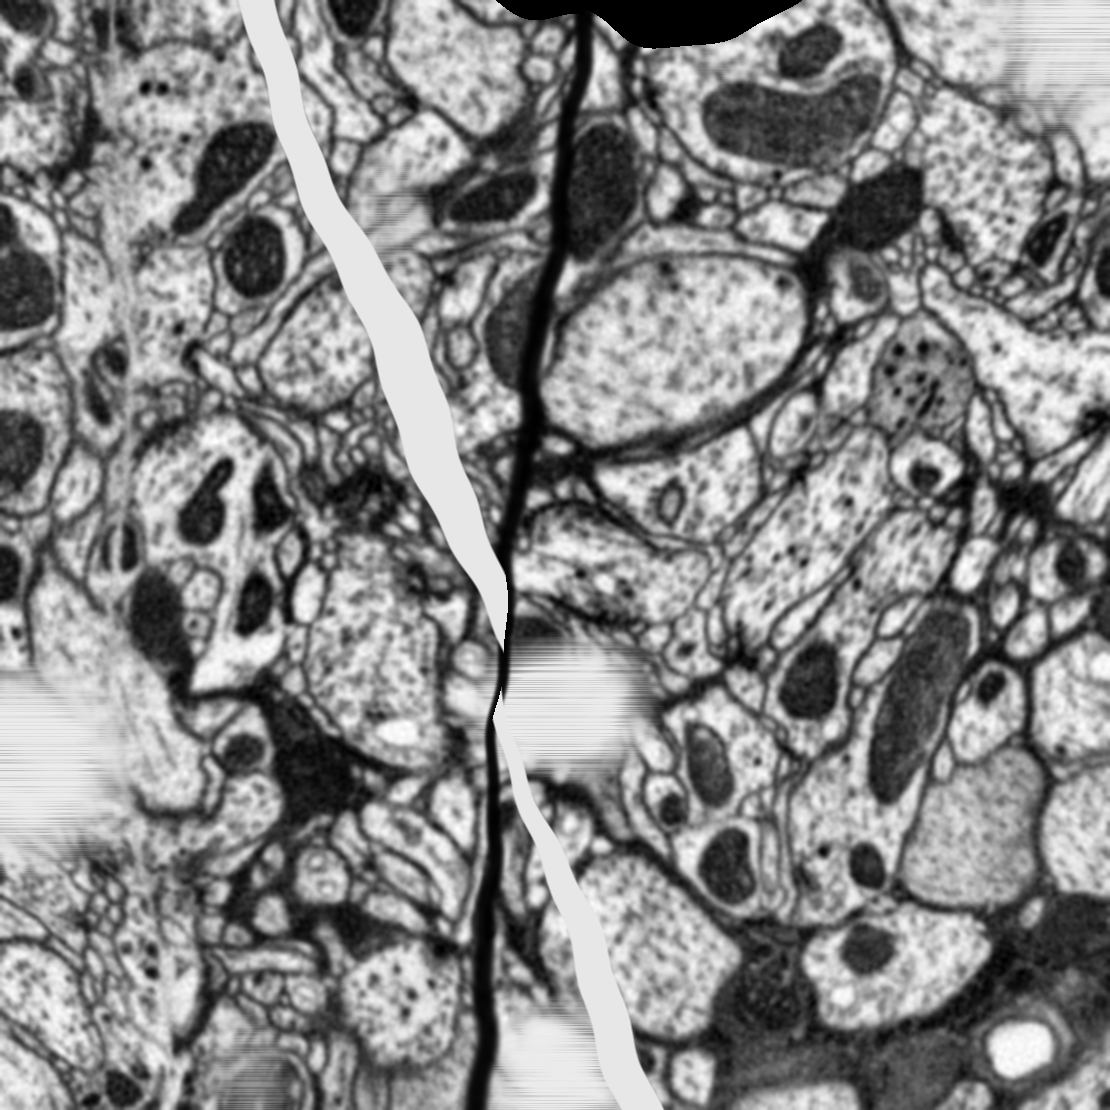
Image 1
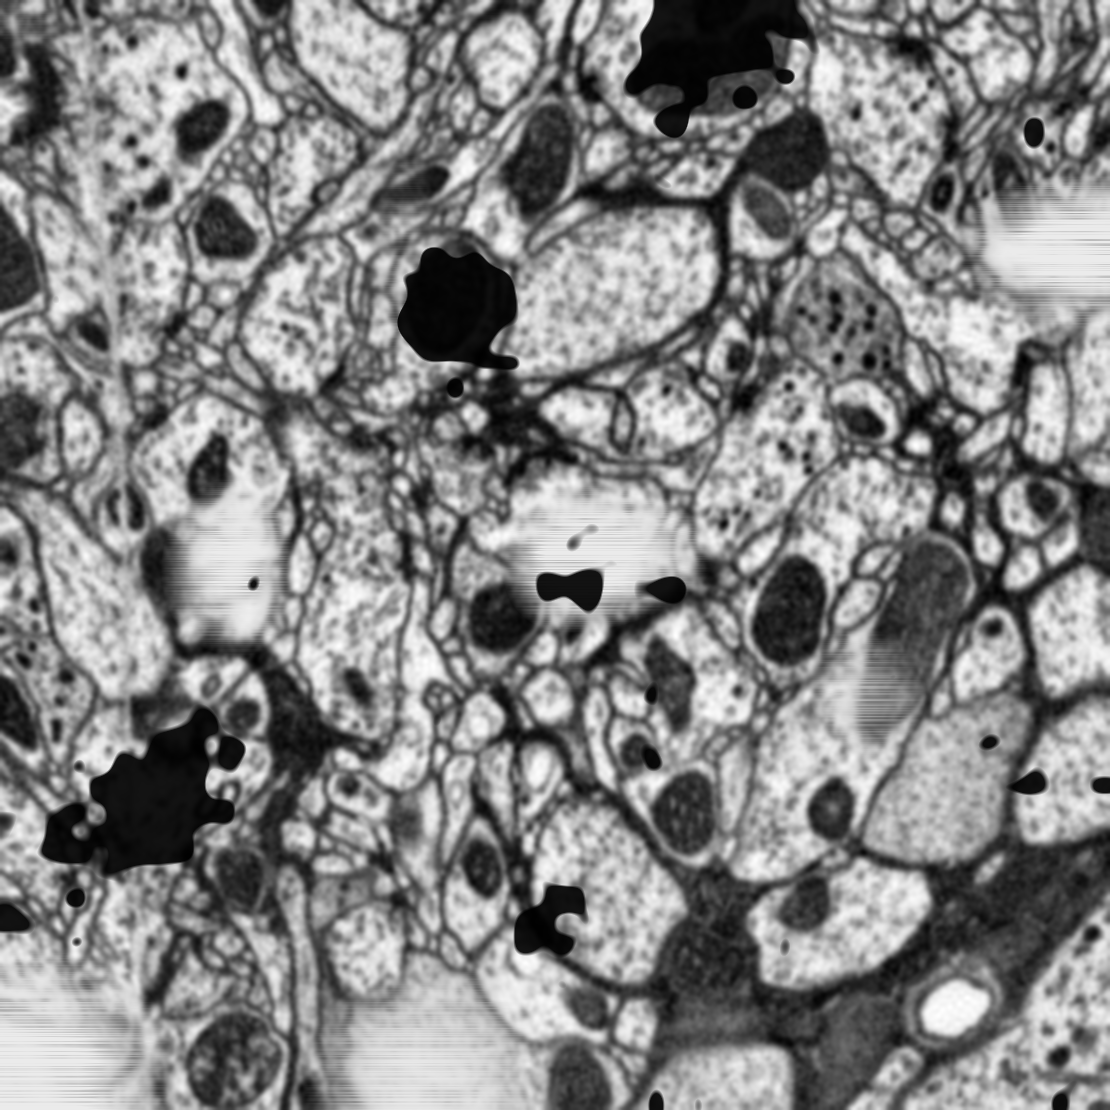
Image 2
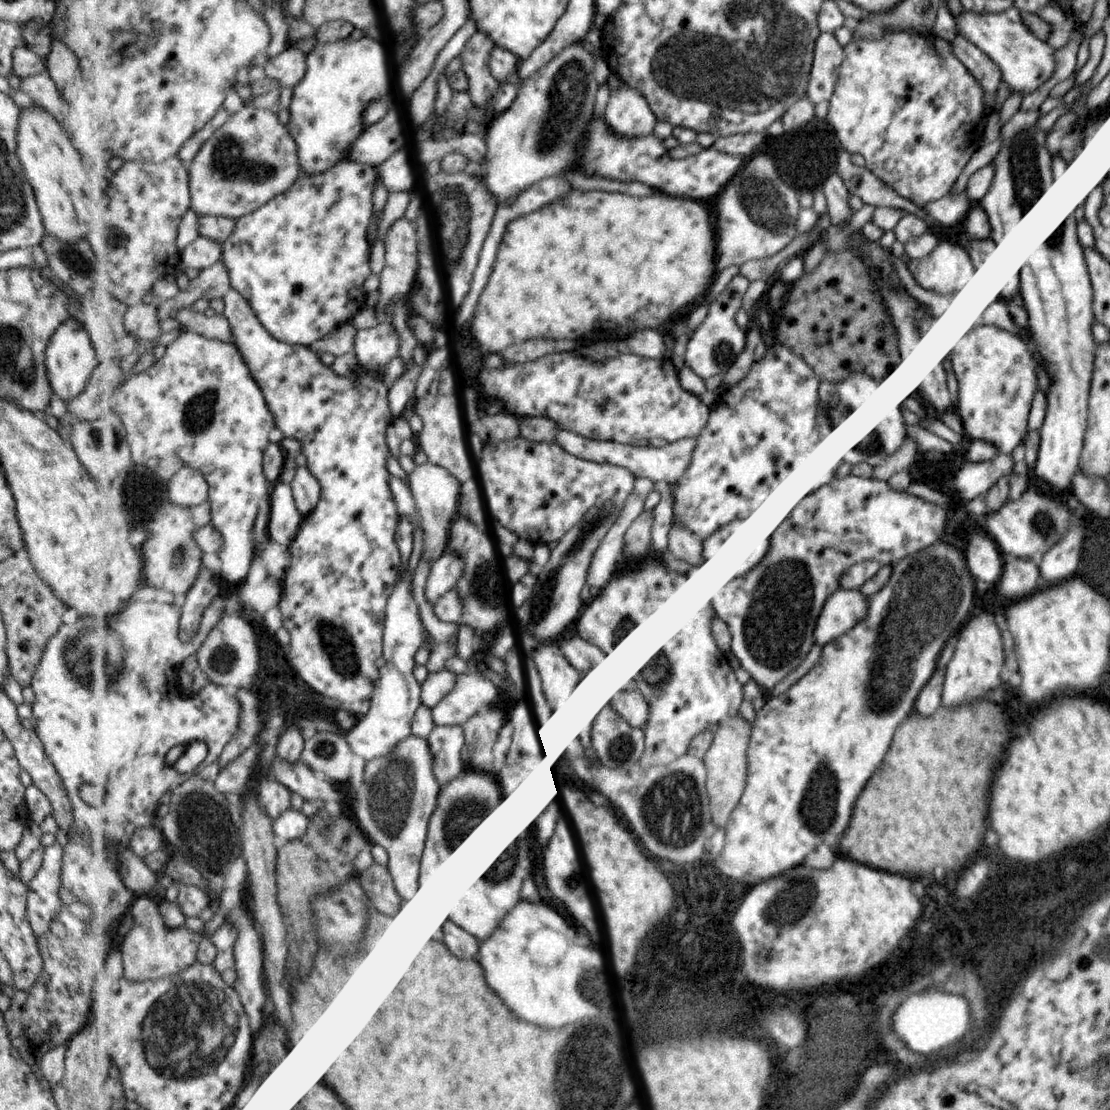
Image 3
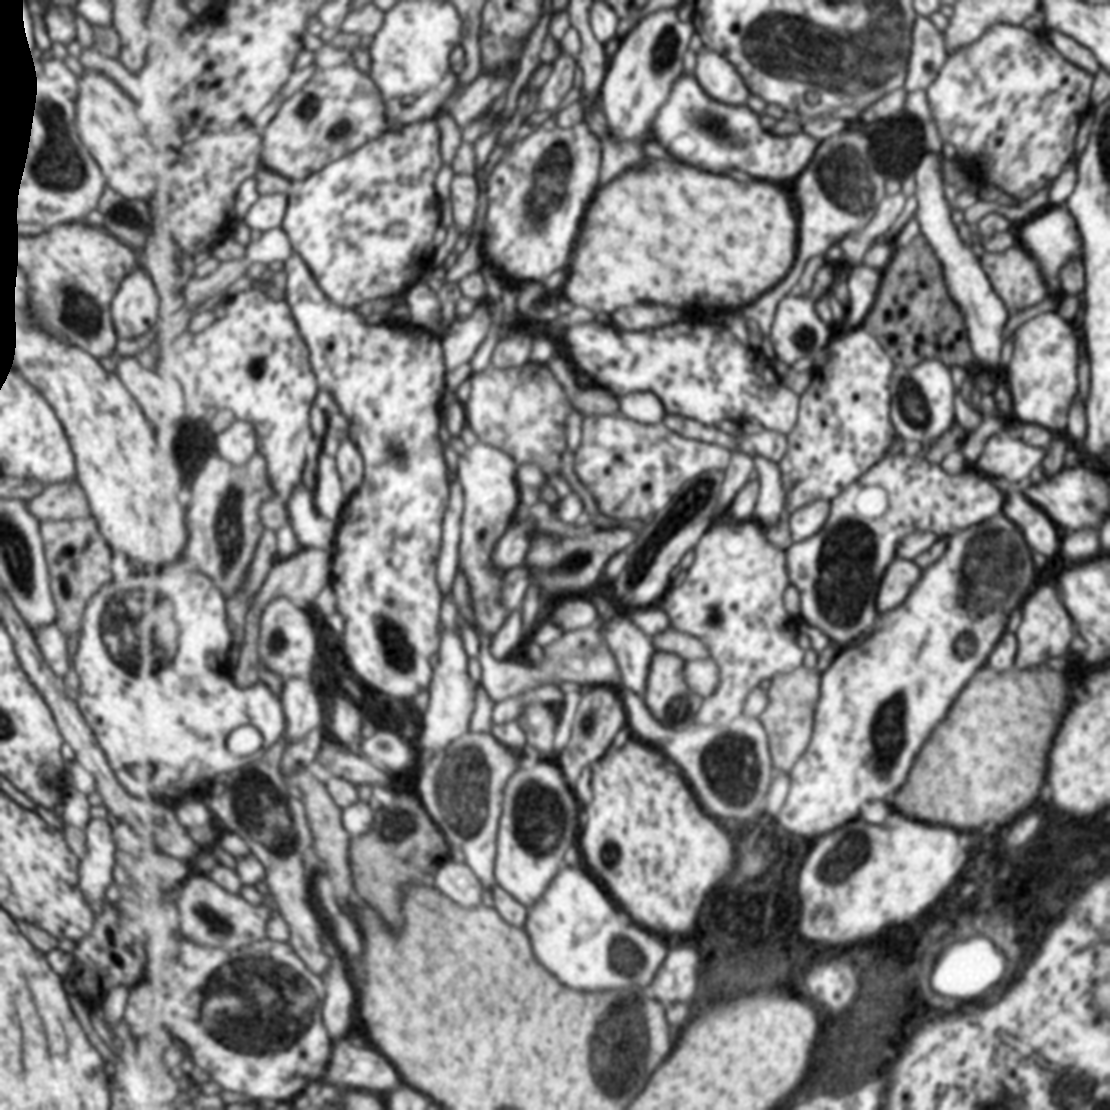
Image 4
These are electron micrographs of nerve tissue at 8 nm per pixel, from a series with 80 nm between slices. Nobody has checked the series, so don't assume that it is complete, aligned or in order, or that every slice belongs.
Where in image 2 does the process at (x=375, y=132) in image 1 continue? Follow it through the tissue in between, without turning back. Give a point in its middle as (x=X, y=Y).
(x=237, y=56)

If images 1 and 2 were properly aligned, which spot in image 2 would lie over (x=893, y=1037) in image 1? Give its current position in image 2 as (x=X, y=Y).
(x=832, y=1002)

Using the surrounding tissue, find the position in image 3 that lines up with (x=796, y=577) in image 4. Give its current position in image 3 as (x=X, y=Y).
(x=730, y=612)

